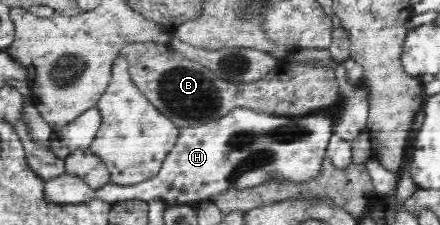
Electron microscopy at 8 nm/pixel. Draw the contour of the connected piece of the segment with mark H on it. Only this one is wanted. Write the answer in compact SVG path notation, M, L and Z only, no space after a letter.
M236 107L218 121L179 129L176 145L166 155L158 175L152 179L134 185L110 182L100 189L92 189L82 178L62 174L45 181L44 200L77 204L102 199L112 204L124 199L163 199L170 207L188 204L196 208L203 200L228 189L244 191L262 185L272 177L290 183L304 183L316 179L323 159L331 153L333 120L324 110L288 119Z

